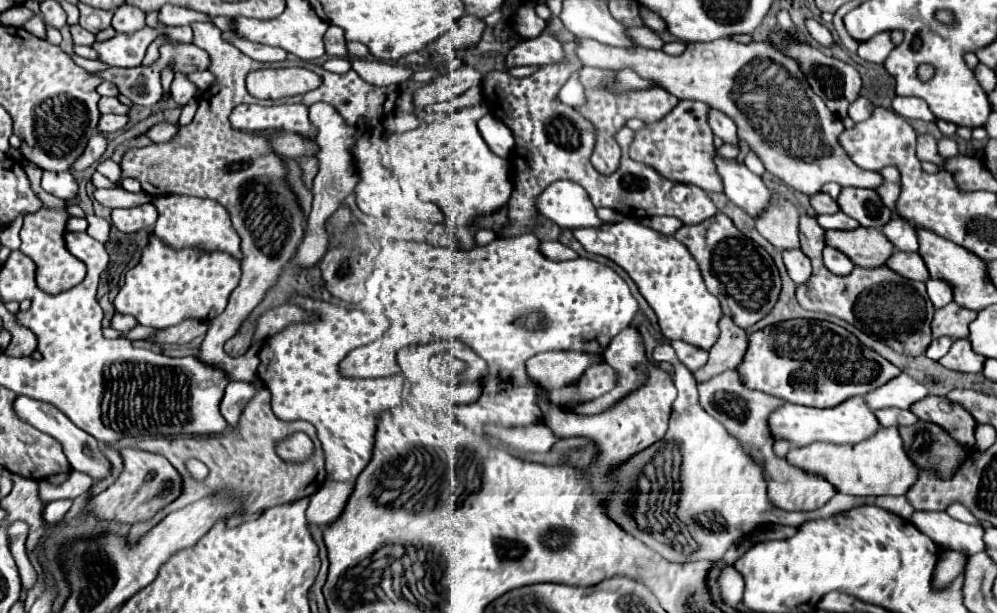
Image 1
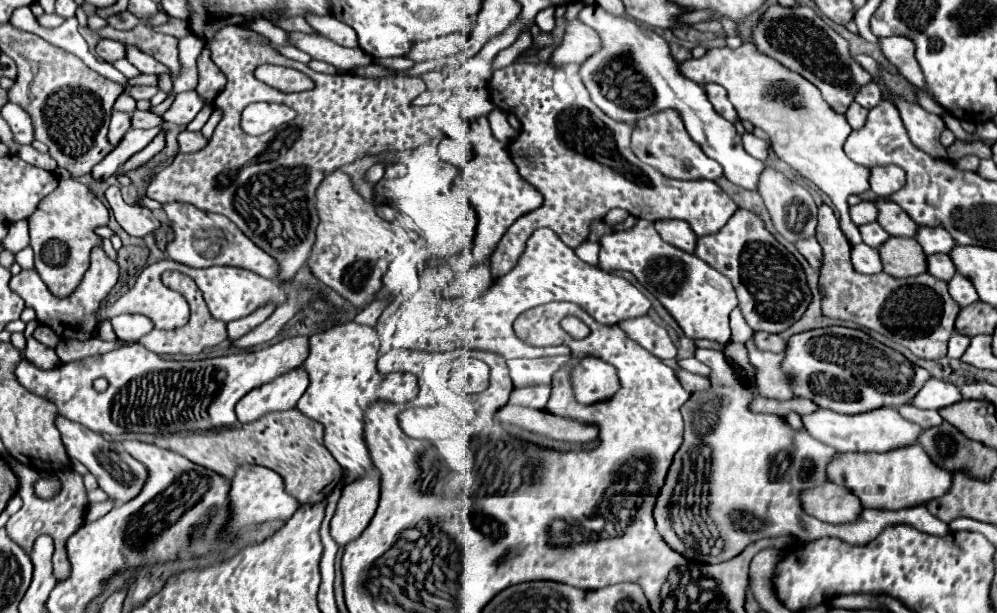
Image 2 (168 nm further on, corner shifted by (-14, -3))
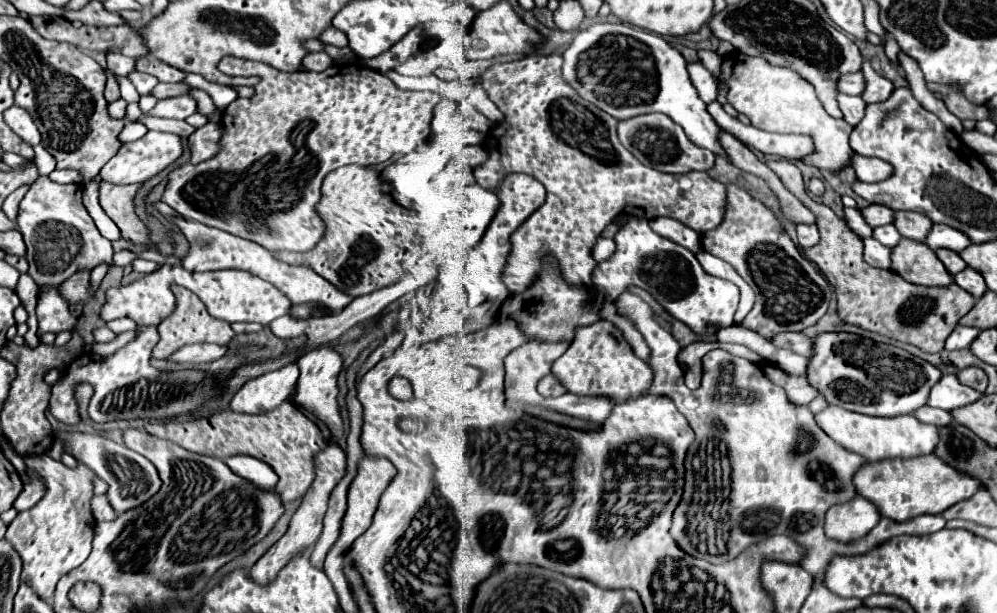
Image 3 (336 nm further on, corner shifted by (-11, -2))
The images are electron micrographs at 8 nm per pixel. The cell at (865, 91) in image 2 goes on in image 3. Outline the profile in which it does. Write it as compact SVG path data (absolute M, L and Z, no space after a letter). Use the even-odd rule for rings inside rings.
M857 71L855 75L845 75L843 79L839 79L839 91L845 95L857 95L861 97L865 91L865 77L861 71Z

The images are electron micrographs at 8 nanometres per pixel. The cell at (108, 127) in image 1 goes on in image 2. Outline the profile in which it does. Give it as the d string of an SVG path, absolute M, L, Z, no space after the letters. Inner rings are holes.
M136 110L132 114L132 128L156 128L156 126L162 126L162 124L164 124L162 116L158 116L150 110L146 110L146 112Z

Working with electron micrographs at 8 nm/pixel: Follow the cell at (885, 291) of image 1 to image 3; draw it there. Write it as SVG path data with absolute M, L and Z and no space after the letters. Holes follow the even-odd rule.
M755 151L755 155L781 179L795 197L815 213L815 225L819 227L821 239L815 247L805 251L805 255L817 263L823 277L835 287L837 315L845 323L897 339L901 343L915 345L925 353L941 351L945 339L951 335L959 319L971 311L975 299L967 291L961 291L961 287L955 283L949 283L945 287L925 287L909 283L893 271L869 267L863 263L863 241L853 235L847 223L837 217L827 205L817 203L807 195L801 171L794 164L787 160L768 161L759 151Z

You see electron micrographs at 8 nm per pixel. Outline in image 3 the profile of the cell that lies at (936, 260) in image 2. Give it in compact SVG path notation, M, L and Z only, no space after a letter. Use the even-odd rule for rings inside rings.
M937 249L935 255L939 257L939 261L945 265L945 269L949 271L949 275L955 275L959 271L965 269L965 263L959 259L959 255L955 251L949 251L949 249Z

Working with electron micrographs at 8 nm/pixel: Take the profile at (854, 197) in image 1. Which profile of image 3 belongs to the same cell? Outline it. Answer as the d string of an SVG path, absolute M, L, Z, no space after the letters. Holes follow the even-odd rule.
M895 211L893 225L901 233L901 237L915 239L915 241L925 241L925 235L929 233L929 227L933 225L931 219L927 219L921 213L913 211Z

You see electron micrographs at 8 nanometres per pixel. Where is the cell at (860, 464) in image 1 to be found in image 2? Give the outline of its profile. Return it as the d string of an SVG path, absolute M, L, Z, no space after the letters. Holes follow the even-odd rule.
M920 444L896 448L884 454L838 454L836 460L828 466L828 478L834 484L840 484L854 492L864 508L878 508L878 510L902 510L912 506L928 504L928 500L944 496L952 486L952 474L944 472L938 464L926 456Z

